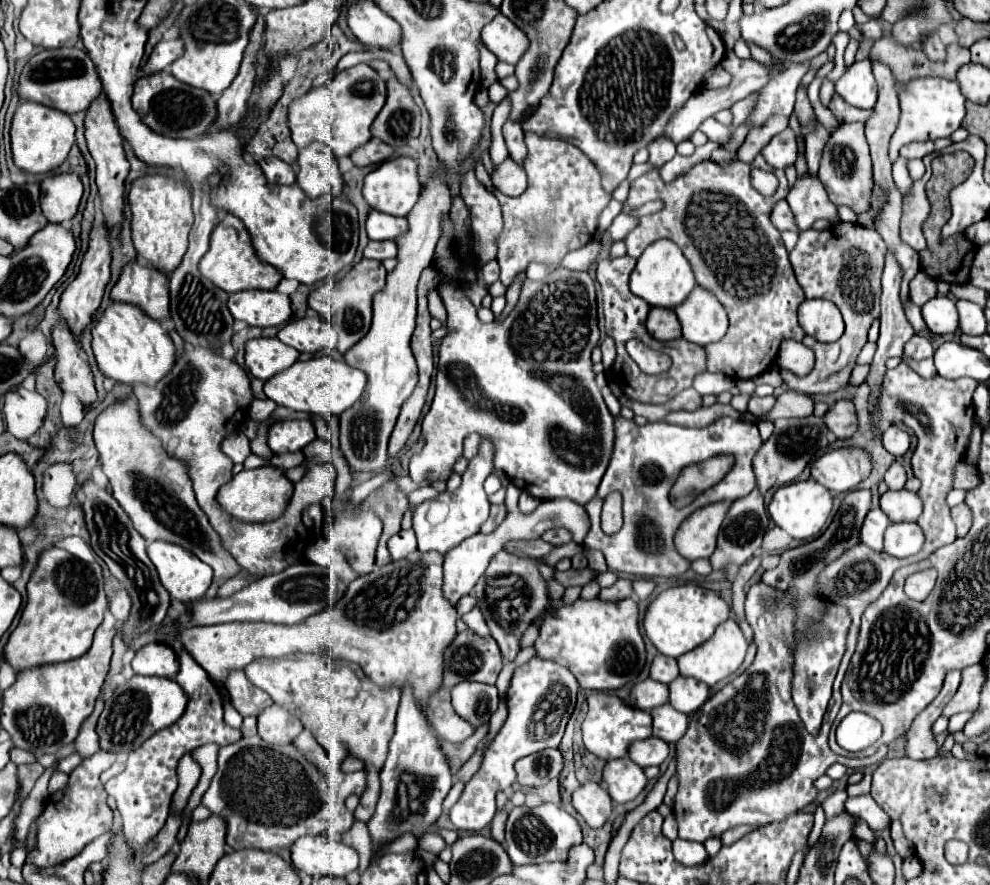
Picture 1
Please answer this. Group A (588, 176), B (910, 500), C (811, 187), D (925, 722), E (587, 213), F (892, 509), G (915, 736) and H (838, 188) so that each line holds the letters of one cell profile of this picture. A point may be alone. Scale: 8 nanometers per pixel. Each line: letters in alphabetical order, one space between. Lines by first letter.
A E
B F
C
D G
H

